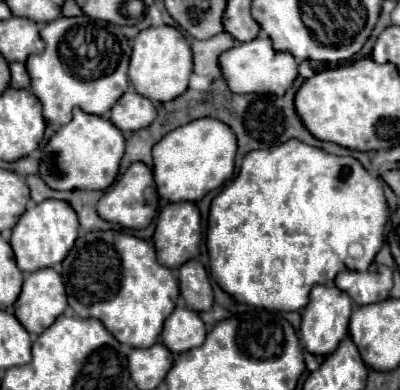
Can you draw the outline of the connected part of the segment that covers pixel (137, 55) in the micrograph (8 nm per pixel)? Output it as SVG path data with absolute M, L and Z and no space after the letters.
M159 26L159 28L145 28L133 40L133 54L129 64L129 80L133 88L157 102L167 102L181 96L189 86L189 76L193 72L193 56L191 48L185 42L183 34L173 26Z

